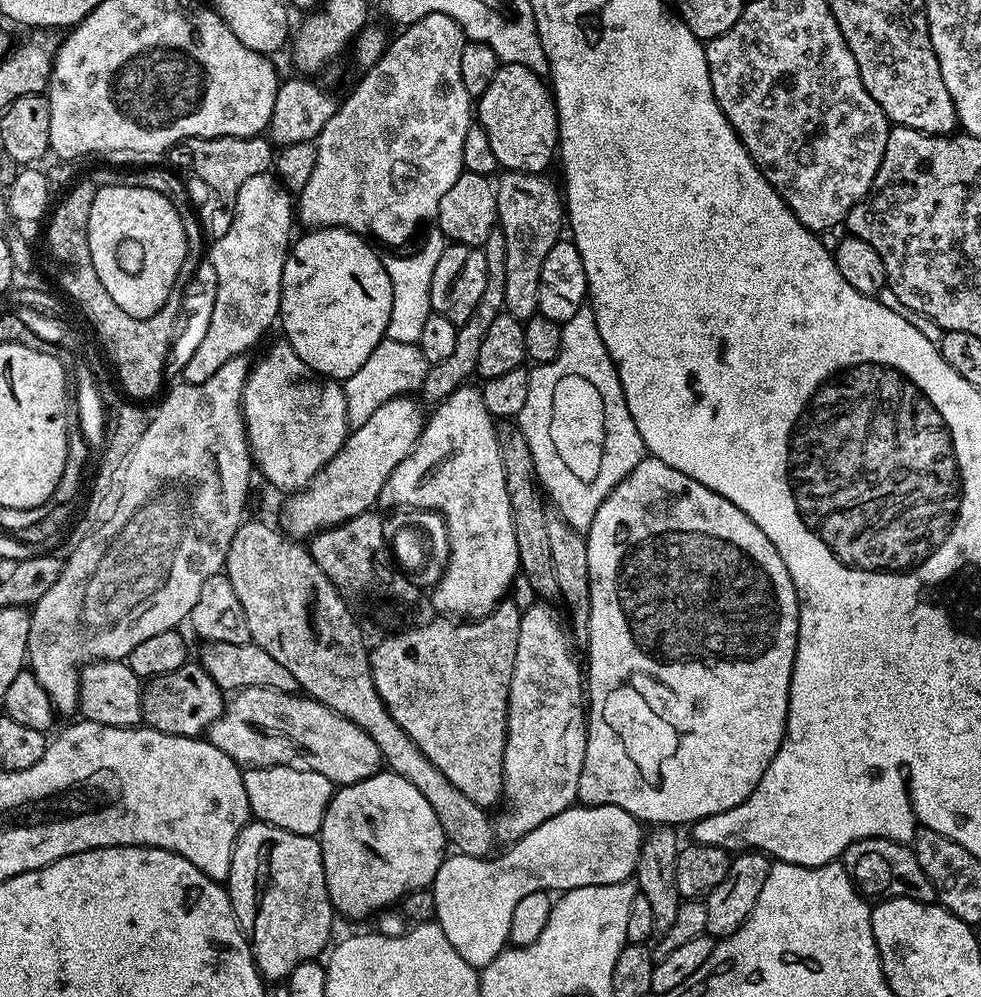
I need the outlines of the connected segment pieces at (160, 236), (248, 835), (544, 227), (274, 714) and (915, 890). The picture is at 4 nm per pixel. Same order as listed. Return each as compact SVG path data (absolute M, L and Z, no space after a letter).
M139 186L97 187L94 202L90 206L88 241L90 258L94 262L94 270L98 270L98 278L102 278L102 286L106 286L110 298L114 298L114 302L118 302L118 306L122 306L128 316L150 318L162 310L177 287L188 249L180 211L167 198L158 194L158 190L142 189Z
M248 823L238 834L226 887L236 921L240 923L241 928L248 931L252 957L265 981L287 981L289 974L298 966L302 966L302 962L317 959L321 955L319 952L323 953L329 947L334 909L326 886L320 841L316 836L294 834L273 824Z
M505 171L504 177L495 181L497 198L498 231L506 238L506 294L504 295L504 311L509 312L520 321L529 320L540 311L538 306L538 286L542 274L542 262L546 262L546 254L562 239L562 232L566 224L566 204L562 199L562 192L547 179L544 174L535 172Z
M241 688L225 703L222 715L208 727L206 738L241 766L290 766L294 770L317 771L336 786L357 784L382 768L378 746L366 730L307 694L273 688Z
M882 836L854 840L844 851L842 863L852 883L865 897L876 896L875 898L889 900L910 898L923 904L930 904L936 900L936 892L930 886L926 874L922 874L922 866L918 866L918 858L907 843Z

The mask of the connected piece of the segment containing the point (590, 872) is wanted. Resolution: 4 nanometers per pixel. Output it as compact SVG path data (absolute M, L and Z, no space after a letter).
M573 806L567 808L562 816L550 818L548 823L538 826L538 830L526 834L524 839L507 845L501 856L496 854L491 858L482 858L461 854L445 855L430 885L436 907L435 923L440 925L442 934L450 938L450 946L454 946L454 950L458 950L458 954L462 954L462 958L466 958L472 968L482 969L494 962L503 948L509 947L510 917L514 915L520 899L526 898L526 894L563 894L582 886L606 886L633 879L638 862L637 854L642 850L646 835L641 826L641 821L635 820L621 808Z

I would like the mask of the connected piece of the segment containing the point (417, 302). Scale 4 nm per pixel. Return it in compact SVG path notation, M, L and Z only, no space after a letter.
M432 230L428 241L413 256L383 257L386 274L390 274L392 287L392 305L390 306L390 322L387 338L404 340L406 343L417 343L422 338L422 325L432 313L430 302L430 278L434 278L434 266L438 266L438 258L442 258L446 247L446 237L439 230Z

